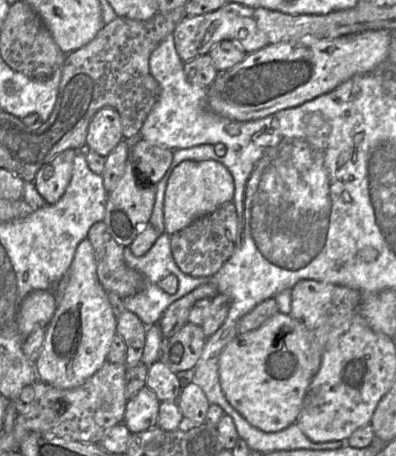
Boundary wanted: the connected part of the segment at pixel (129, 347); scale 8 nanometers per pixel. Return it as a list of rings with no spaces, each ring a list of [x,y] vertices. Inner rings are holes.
[[[127,309],[117,318],[117,334],[126,345],[127,368],[135,367],[142,362],[148,327],[135,313]]]

